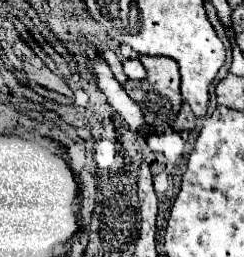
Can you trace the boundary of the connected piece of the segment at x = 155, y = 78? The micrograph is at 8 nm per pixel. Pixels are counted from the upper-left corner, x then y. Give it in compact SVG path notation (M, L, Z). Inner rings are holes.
M139 55L139 61L143 63L143 67L147 69L147 77L143 81L125 81L125 91L131 95L131 99L135 99L145 113L147 123L151 123L153 131L171 127L171 123L175 121L179 109L181 109L181 91L179 91L179 69L177 63L171 57L161 57L161 55Z

